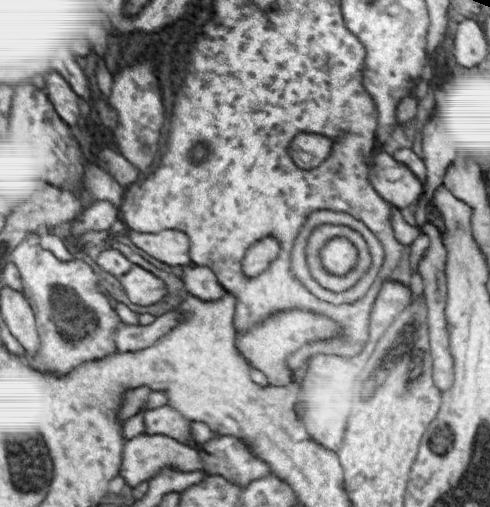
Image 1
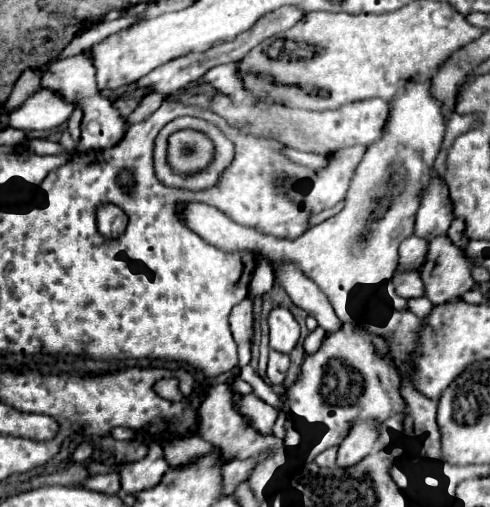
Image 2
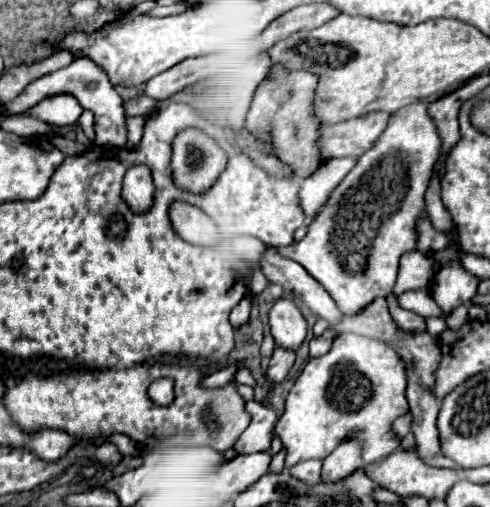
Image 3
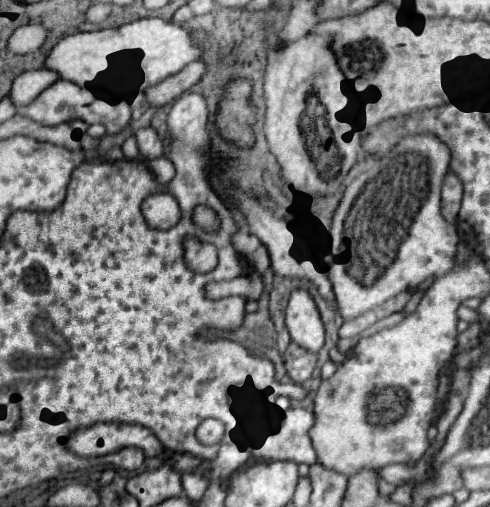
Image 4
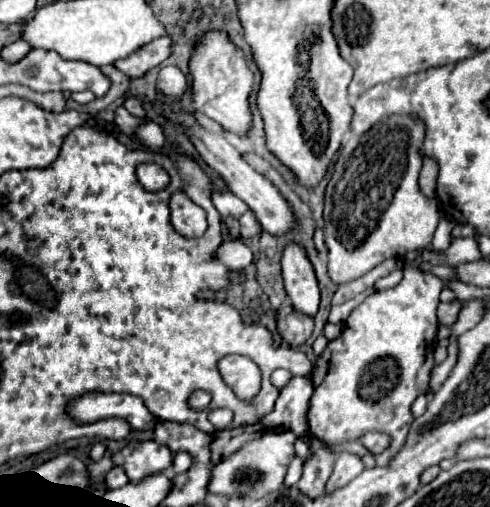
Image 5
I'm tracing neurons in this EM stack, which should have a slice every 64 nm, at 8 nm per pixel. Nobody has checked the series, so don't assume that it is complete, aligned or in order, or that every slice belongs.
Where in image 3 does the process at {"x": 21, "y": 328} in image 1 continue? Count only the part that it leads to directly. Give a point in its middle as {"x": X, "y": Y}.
{"x": 338, "y": 465}

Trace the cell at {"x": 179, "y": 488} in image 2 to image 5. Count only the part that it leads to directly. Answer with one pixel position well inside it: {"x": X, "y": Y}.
{"x": 134, "y": 500}

